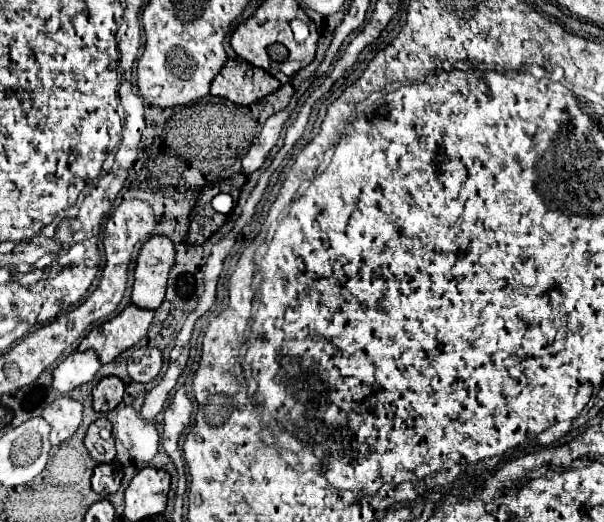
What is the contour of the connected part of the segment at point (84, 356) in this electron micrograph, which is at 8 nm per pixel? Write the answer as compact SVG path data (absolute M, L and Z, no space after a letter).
M95 350L73 352L53 370L53 388L67 394L77 386L91 382L99 368L101 368L101 362Z

